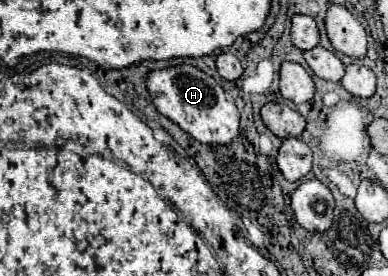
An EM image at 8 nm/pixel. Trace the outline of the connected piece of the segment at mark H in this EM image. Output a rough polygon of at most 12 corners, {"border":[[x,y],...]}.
{"border":[[188,64],[150,72],[156,110],[202,144],[240,134],[238,108]]}

